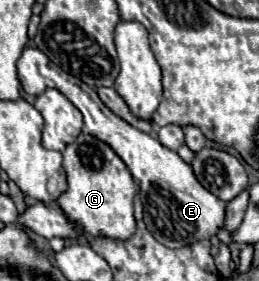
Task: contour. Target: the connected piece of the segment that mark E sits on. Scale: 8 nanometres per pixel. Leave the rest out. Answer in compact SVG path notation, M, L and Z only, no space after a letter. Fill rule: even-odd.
M26 47L22 57L18 59L18 75L22 87L28 95L40 95L48 87L58 89L66 95L84 115L84 133L94 135L96 139L108 143L116 155L128 165L134 179L140 185L140 199L144 207L144 223L148 231L166 247L186 247L202 239L210 239L224 227L226 217L226 203L212 195L208 189L200 185L194 177L194 171L188 163L184 163L176 151L166 149L158 139L152 135L128 125L124 119L116 117L98 97L98 93L84 85L78 77L62 71L56 63L52 63L40 49ZM154 189L154 191L152 191Z

